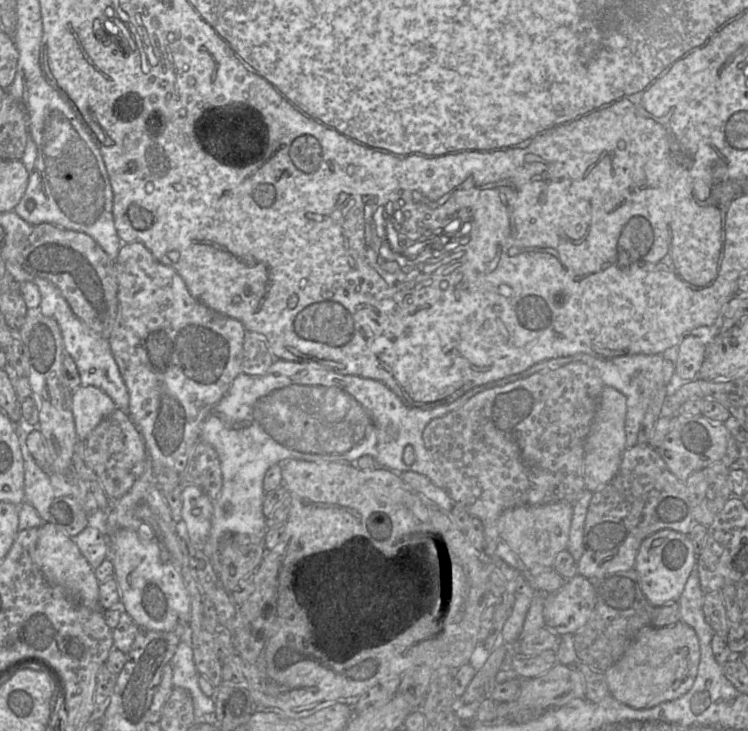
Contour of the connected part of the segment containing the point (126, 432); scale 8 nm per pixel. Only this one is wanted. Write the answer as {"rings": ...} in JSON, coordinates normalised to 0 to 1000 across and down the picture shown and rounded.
{"rings":[[[155,558],[127,584],[114,603],[114,631],[131,651],[147,685],[156,685],[174,670],[195,640],[197,617],[170,564]]]}

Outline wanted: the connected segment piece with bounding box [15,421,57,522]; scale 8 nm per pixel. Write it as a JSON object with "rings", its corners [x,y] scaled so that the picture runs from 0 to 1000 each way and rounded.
{"rings":[[[32,576],[23,577],[25,606],[32,628],[32,673],[33,685],[39,687],[49,699],[57,714],[66,714],[67,694],[75,679],[75,669],[67,659],[66,651],[48,633],[36,611],[36,596],[51,581],[45,583]]]}

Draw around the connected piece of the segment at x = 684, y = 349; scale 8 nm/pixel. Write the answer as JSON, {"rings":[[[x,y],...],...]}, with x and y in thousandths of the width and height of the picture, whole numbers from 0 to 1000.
{"rings":[[[918,458],[906,472],[906,488],[902,497],[902,510],[913,521],[925,521],[932,513],[944,490],[944,472],[929,458]]]}

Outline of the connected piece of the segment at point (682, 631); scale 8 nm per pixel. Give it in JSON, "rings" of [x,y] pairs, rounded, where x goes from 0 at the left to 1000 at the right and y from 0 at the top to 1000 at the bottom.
{"rings":[[[913,851],[877,859],[857,859],[833,897],[807,919],[814,949],[848,970],[868,970],[902,958],[926,938],[936,906],[936,882],[929,863]]]}

